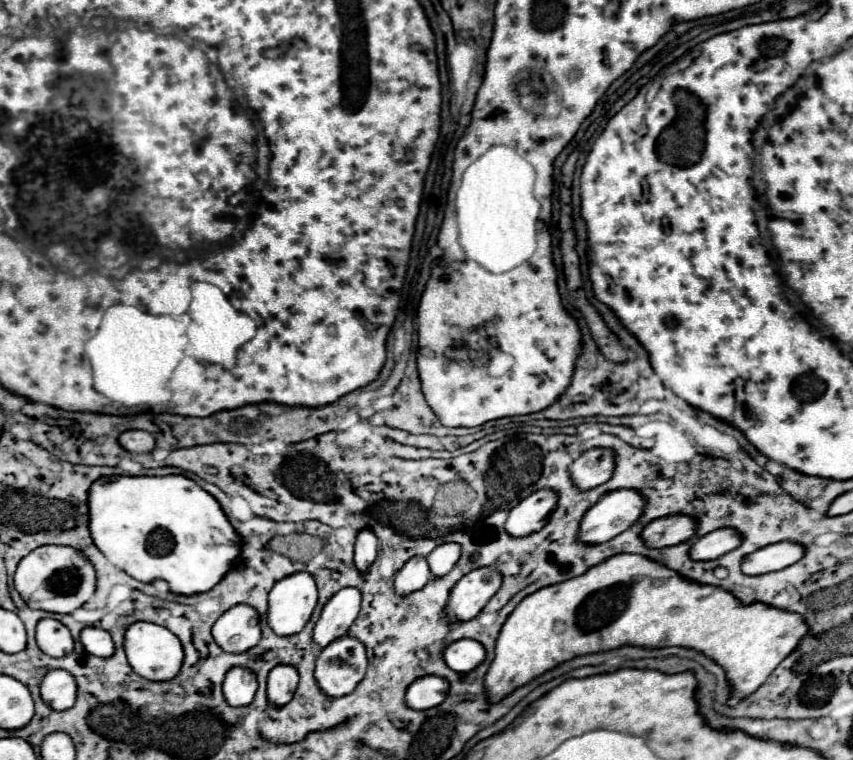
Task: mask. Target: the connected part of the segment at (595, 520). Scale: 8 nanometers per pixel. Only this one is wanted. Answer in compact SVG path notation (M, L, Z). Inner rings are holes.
M613 490L605 494L583 516L579 538L587 544L601 544L631 528L641 516L647 498L639 490Z

